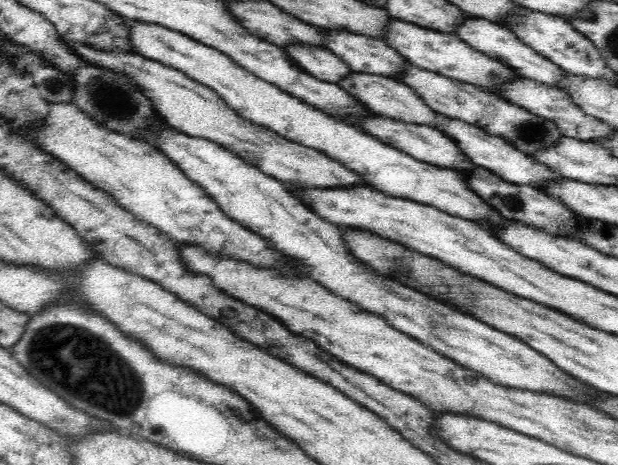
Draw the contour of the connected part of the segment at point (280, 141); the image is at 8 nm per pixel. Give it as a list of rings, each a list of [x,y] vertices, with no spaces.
[[[67,43],[73,47],[77,55],[87,59],[90,64],[109,68],[114,72],[125,72],[131,76],[145,91],[145,95],[153,101],[153,106],[159,116],[165,119],[174,130],[191,138],[211,140],[227,151],[231,151],[249,164],[257,166],[261,172],[272,176],[283,184],[298,184],[304,188],[317,190],[349,190],[349,188],[370,188],[361,175],[349,170],[340,162],[329,158],[325,153],[306,148],[282,138],[268,128],[251,124],[248,120],[235,114],[217,93],[183,73],[175,71],[165,65],[149,60],[137,54],[123,54],[119,52],[97,52],[92,48]]]

